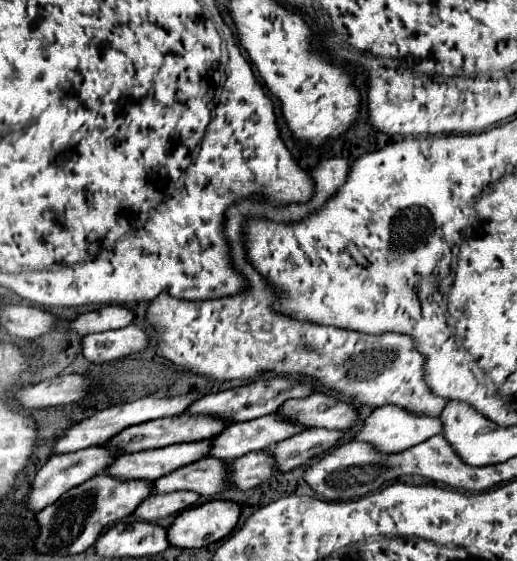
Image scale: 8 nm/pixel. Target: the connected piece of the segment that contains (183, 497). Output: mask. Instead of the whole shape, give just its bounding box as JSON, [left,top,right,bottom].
[134,492,200,522]

